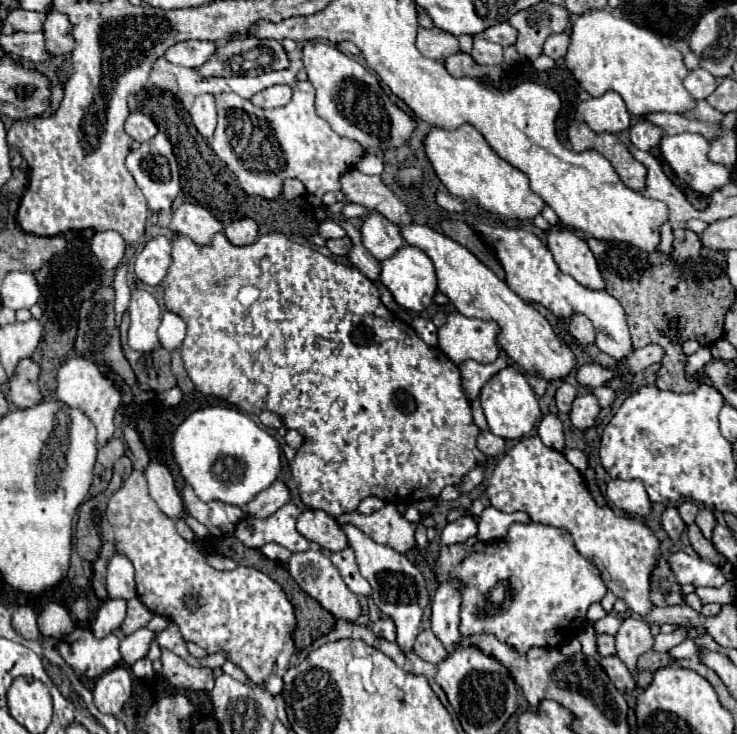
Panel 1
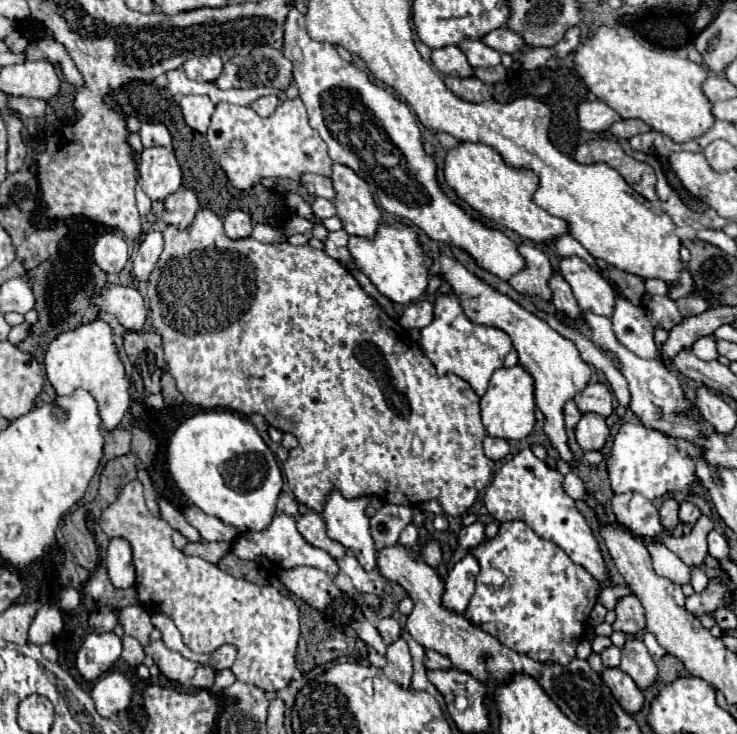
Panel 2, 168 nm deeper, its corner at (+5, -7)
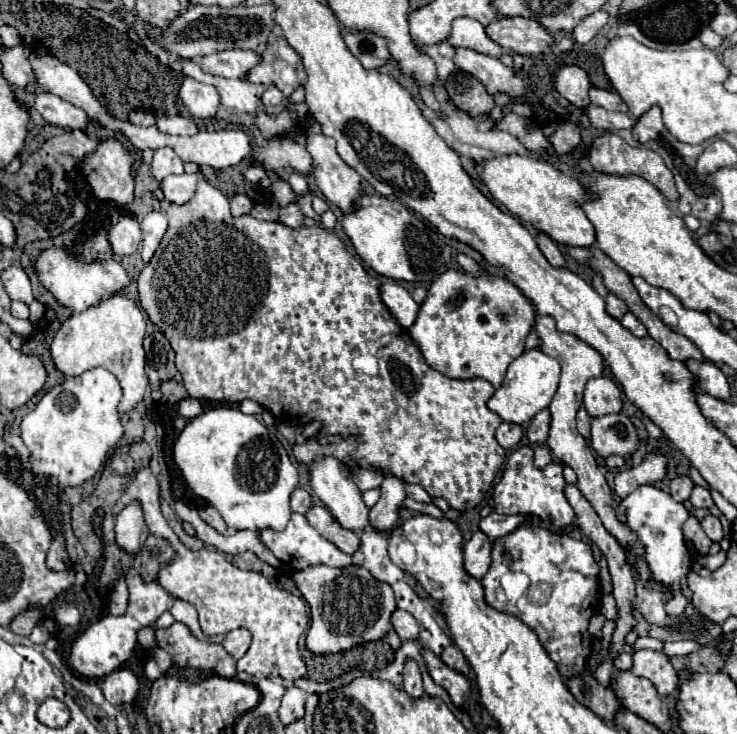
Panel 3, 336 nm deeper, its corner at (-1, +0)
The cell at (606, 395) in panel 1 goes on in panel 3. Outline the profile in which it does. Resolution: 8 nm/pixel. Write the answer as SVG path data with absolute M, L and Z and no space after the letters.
M607 376L593 378L585 386L583 406L591 418L619 412L621 410L621 392L611 378L607 378Z

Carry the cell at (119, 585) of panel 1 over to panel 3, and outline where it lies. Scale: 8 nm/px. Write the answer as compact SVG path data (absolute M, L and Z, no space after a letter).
M133 500L127 504L119 514L117 514L117 524L115 524L115 534L117 542L123 550L135 554L141 550L141 546L147 540L147 524L143 518L141 504Z

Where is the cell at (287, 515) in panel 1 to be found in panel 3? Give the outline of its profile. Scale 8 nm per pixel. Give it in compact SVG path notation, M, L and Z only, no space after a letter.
M291 514L291 520L289 520L285 530L281 530L281 532L263 530L259 534L259 538L281 562L289 562L295 570L303 570L303 568L313 566L313 564L327 564L327 566L333 566L333 568L351 566L351 556L341 552L333 542L329 542L315 528L311 528L303 514Z

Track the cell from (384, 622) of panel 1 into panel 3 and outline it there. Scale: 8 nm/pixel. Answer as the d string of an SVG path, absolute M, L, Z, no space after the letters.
M395 610L391 616L391 624L395 628L395 632L399 634L401 642L407 640L417 640L419 638L419 624L415 622L415 618L411 614L407 614L405 610Z

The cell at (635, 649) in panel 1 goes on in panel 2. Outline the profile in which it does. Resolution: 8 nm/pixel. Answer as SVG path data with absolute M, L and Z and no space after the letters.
M627 637L623 649L621 649L621 665L619 669L627 673L639 689L647 689L655 683L657 677L657 667L655 661L649 657L647 647L641 639L637 637Z

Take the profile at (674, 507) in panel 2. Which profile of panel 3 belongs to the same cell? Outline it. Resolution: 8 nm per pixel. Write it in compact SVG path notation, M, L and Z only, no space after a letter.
M675 476L671 482L669 482L669 490L671 490L671 496L677 500L677 502L685 502L689 496L691 496L691 490L693 490L693 480L689 476Z

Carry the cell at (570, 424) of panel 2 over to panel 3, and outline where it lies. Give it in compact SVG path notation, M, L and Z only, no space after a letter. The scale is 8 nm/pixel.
M583 408L577 412L577 430L585 440L589 440L589 436L591 436L591 416Z

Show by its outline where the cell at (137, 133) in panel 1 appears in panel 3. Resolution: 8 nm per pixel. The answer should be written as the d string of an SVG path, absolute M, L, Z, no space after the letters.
M167 116L157 120L157 128L167 134L181 134L181 136L193 136L199 132L199 126L183 116Z

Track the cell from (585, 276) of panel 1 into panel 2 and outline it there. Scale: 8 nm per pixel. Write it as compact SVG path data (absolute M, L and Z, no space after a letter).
M571 255L559 261L559 273L569 283L577 305L583 311L593 311L597 315L613 315L615 291L611 285L583 259Z

